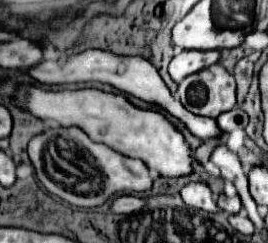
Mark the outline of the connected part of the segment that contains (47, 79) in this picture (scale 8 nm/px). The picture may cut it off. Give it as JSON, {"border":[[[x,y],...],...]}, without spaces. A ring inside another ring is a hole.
{"border":[[[87,49],[83,53],[71,55],[63,65],[59,65],[57,61],[41,61],[39,67],[33,67],[27,71],[33,79],[37,79],[39,83],[49,83],[49,85],[57,85],[57,83],[81,83],[81,81],[101,81],[101,83],[109,83],[113,87],[117,87],[123,93],[129,93],[133,97],[139,97],[147,103],[153,103],[157,107],[161,107],[163,111],[167,111],[169,115],[177,117],[189,131],[191,135],[195,135],[201,141],[207,139],[217,139],[221,137],[221,129],[217,125],[215,119],[209,117],[199,117],[193,115],[191,111],[187,111],[181,101],[177,101],[169,87],[165,85],[165,81],[161,79],[159,71],[143,57],[125,57],[125,55],[115,55],[111,51],[103,51],[103,49]]]}

